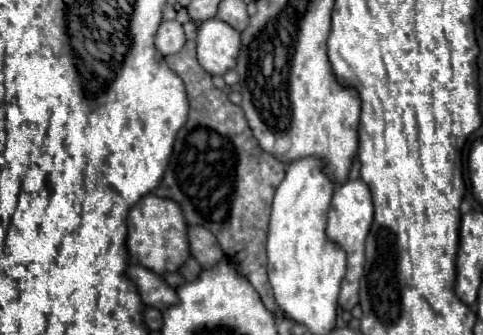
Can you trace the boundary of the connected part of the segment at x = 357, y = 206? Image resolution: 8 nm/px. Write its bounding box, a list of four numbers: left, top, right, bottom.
[325,179,373,311]

